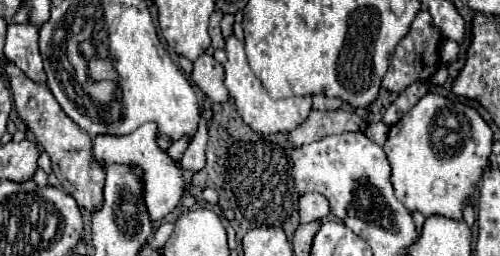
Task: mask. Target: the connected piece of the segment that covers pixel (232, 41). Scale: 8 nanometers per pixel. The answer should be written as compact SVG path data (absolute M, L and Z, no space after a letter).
M235 36L227 38L227 64L225 64L225 86L231 94L231 98L237 104L239 116L259 134L275 134L275 132L291 132L297 126L301 126L309 112L311 112L311 96L293 96L285 100L273 100L267 90L263 88L261 80L251 72L247 64L247 56L243 50L243 42L239 42Z

